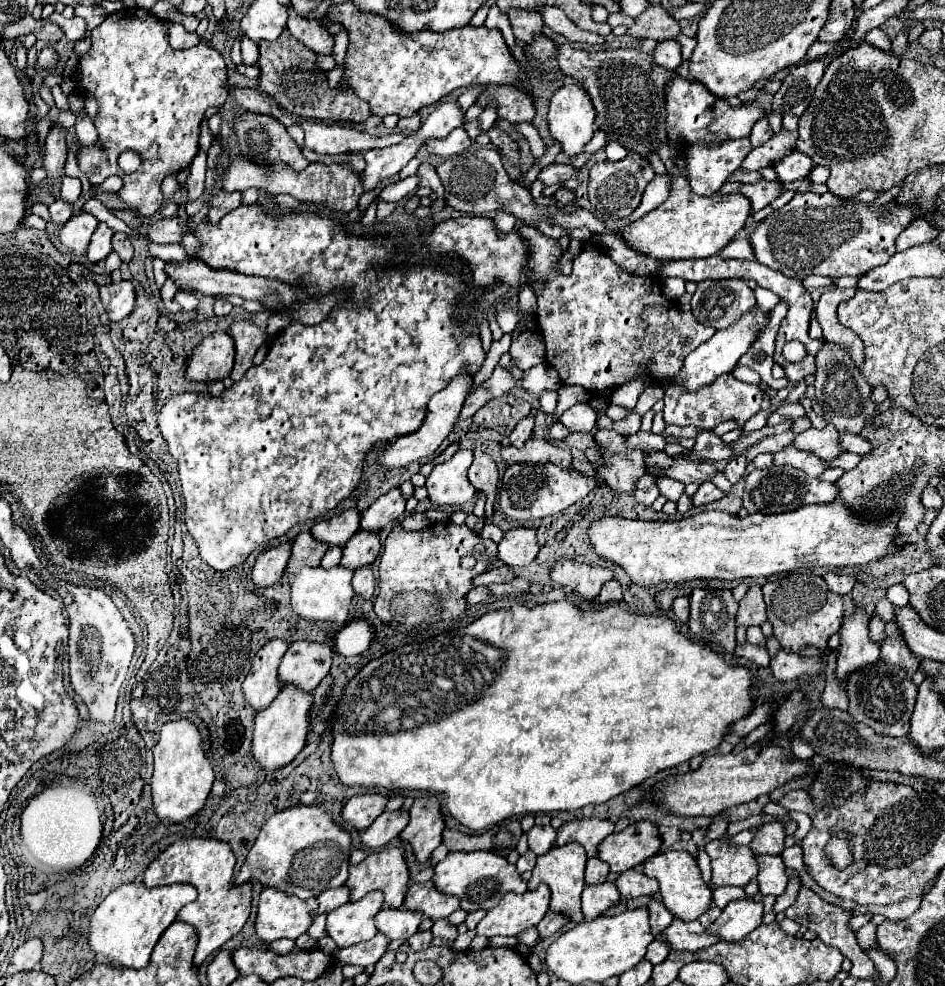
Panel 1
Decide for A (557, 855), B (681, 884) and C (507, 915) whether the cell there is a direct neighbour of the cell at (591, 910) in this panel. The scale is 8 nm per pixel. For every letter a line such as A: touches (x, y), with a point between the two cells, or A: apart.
A: touches (580, 901)
B: apart
C: apart

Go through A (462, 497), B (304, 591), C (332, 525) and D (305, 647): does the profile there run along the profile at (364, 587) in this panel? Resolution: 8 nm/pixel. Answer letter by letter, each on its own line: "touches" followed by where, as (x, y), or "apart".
A: apart
B: touches (352, 585)
C: apart
D: apart

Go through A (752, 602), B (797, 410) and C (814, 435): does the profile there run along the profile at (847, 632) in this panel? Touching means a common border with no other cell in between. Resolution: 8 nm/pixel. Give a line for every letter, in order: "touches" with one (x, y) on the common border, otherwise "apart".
A: apart
B: apart
C: apart

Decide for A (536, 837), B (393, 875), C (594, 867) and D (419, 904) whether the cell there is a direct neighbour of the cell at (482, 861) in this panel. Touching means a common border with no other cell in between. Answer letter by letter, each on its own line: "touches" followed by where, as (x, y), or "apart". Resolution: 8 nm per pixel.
A: apart
B: apart
C: apart
D: touches (446, 893)

